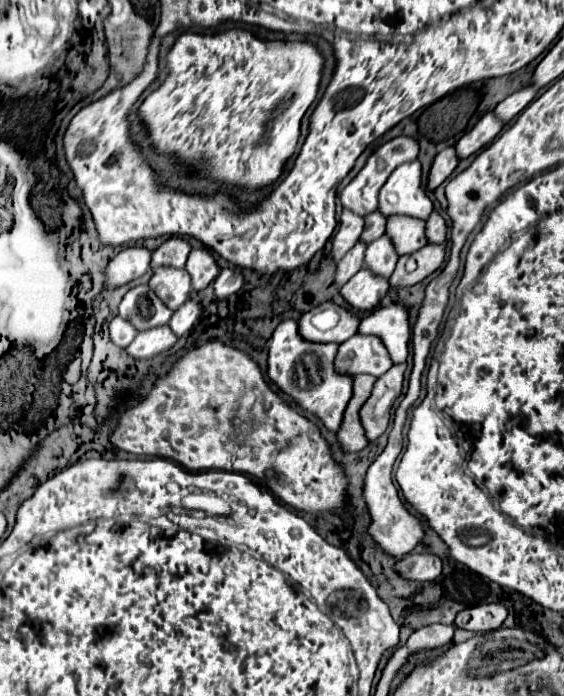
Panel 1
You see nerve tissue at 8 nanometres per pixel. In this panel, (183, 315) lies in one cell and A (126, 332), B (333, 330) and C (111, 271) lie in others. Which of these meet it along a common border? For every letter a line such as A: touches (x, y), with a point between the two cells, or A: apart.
A: apart
B: apart
C: apart

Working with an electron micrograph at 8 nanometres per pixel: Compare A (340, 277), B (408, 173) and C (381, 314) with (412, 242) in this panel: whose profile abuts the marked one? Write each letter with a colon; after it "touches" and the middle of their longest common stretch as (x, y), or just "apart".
A: apart
B: touches (407, 215)
C: apart

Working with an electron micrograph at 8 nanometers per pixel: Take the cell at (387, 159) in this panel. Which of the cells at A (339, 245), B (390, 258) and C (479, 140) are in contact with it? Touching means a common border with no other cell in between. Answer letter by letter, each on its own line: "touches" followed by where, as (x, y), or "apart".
A: touches (354, 212)
B: apart
C: apart

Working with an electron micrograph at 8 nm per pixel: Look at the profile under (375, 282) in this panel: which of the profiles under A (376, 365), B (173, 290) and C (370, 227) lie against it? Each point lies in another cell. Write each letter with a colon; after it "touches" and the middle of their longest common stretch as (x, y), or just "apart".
A: apart
B: apart
C: apart

